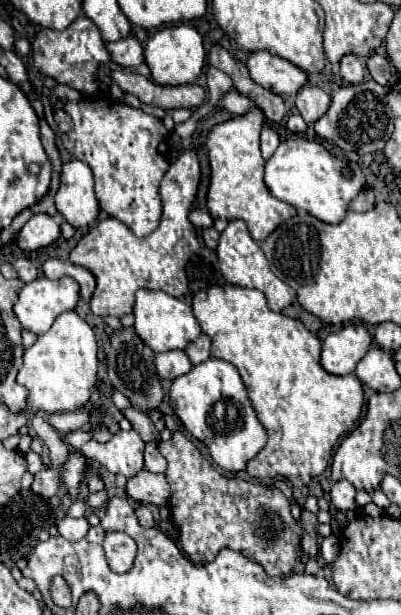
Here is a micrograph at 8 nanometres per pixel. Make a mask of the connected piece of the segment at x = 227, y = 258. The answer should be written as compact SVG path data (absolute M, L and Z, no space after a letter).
M231 220L229 226L221 232L221 238L217 244L217 258L219 258L219 270L229 284L261 290L267 296L267 304L273 312L281 312L283 308L287 308L297 298L297 292L291 286L287 286L285 282L281 282L271 272L269 262L267 262L261 246L249 236L247 224L243 220Z

